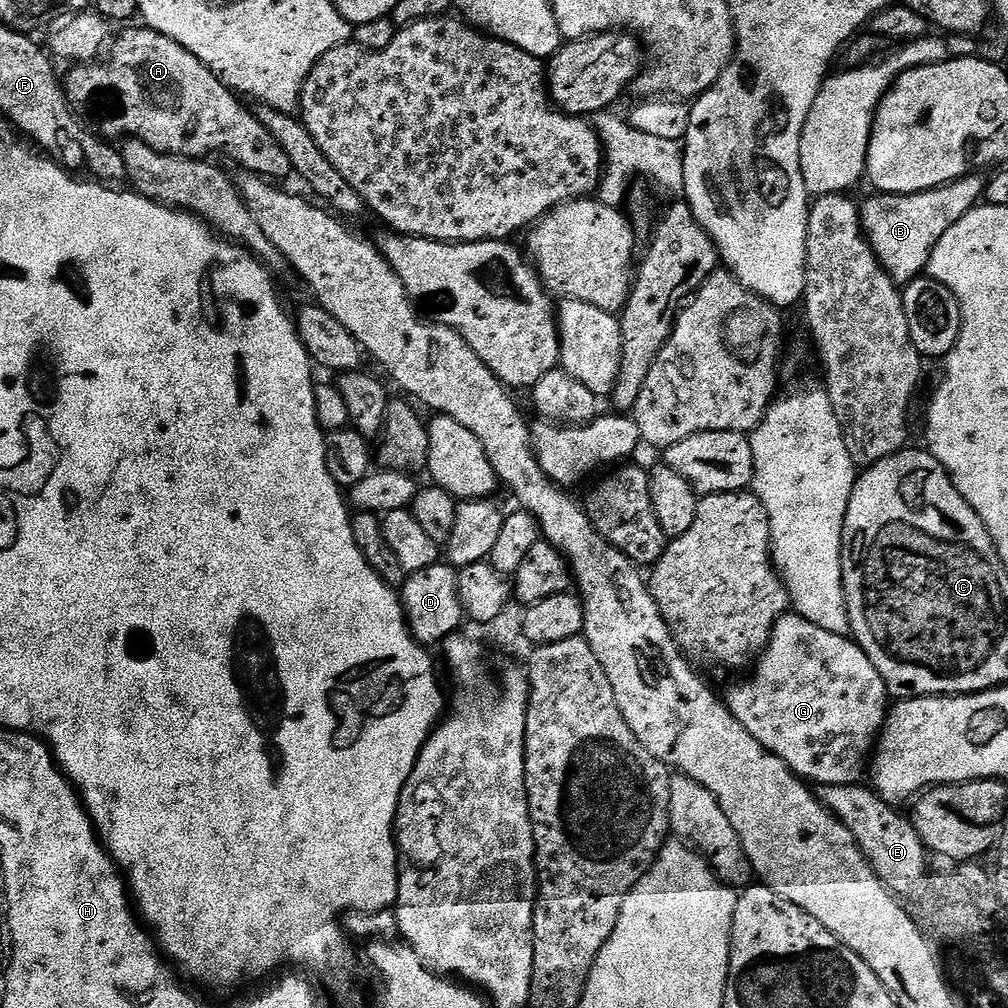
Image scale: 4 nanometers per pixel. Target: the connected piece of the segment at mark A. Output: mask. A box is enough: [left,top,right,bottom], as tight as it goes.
[66,26,293,182]

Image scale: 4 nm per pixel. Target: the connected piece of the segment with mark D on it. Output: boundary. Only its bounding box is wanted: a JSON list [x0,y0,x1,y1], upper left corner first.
[399,562,466,645]

